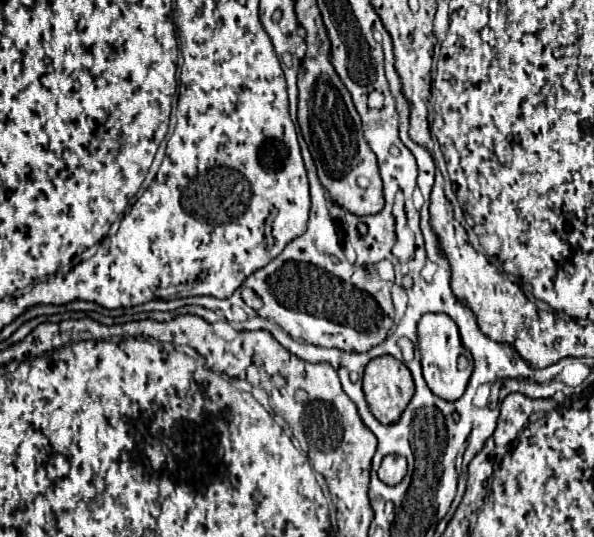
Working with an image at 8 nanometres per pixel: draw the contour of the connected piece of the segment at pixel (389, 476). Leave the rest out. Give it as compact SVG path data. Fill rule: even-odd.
M390 454L382 460L382 466L378 468L378 478L384 484L396 486L404 476L406 476L406 458Z

